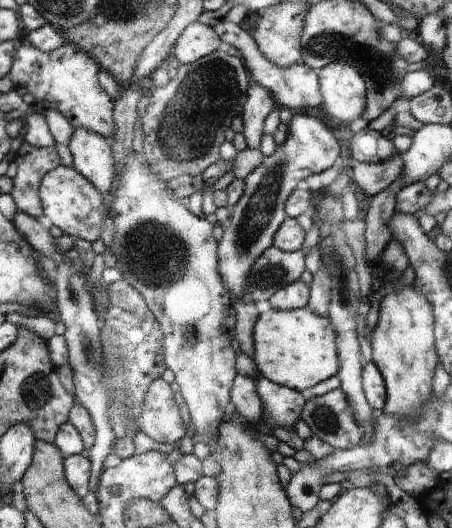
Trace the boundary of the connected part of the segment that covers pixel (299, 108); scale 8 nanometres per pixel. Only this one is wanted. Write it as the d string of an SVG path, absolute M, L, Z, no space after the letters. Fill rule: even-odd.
M224 19L215 25L213 30L224 43L237 48L241 57L245 59L246 67L249 67L255 81L263 85L271 93L276 105L281 109L288 108L294 113L300 113L310 109L310 107L318 107L323 103L317 72L304 62L300 61L285 68L275 66L258 49L255 39L247 32L244 24L236 24Z

